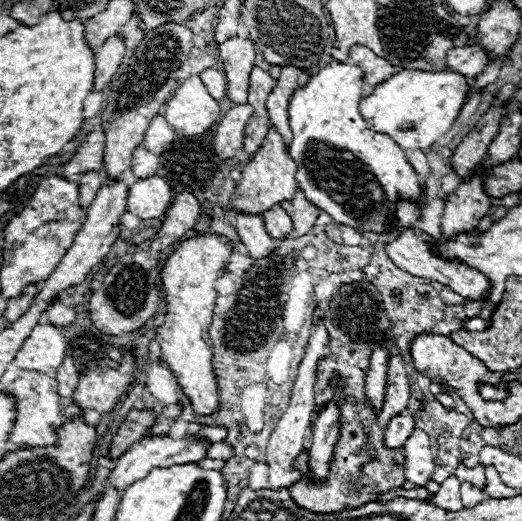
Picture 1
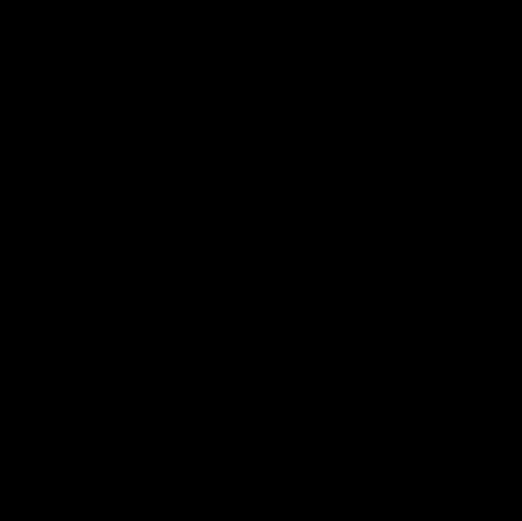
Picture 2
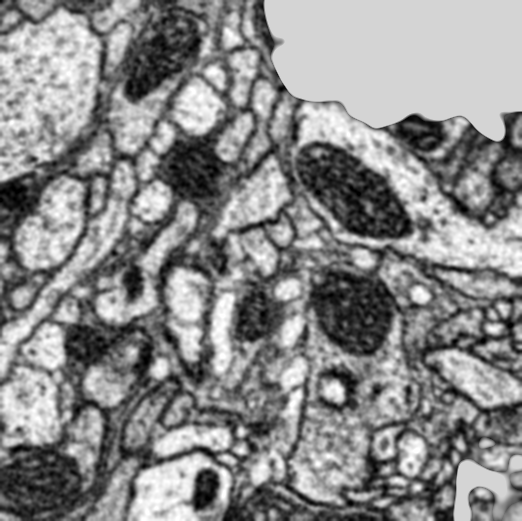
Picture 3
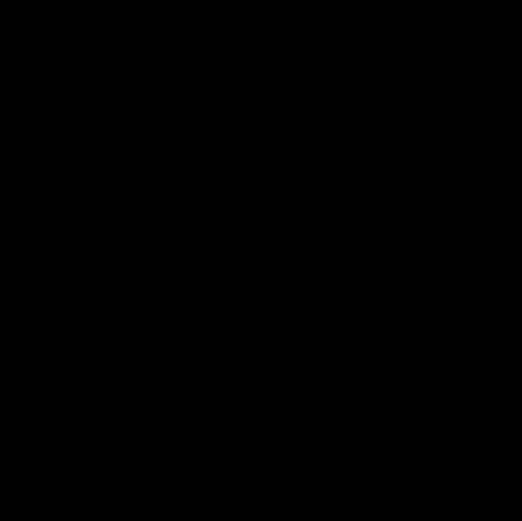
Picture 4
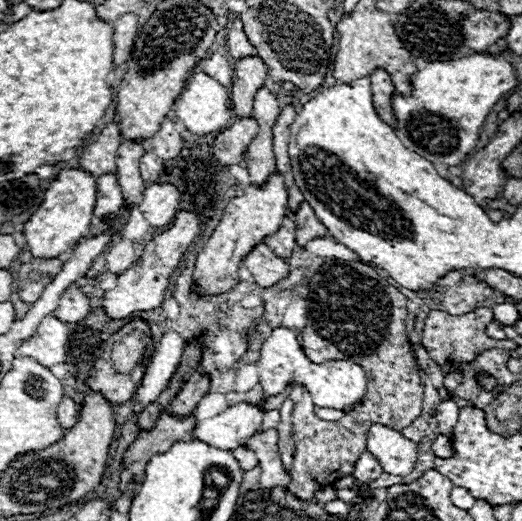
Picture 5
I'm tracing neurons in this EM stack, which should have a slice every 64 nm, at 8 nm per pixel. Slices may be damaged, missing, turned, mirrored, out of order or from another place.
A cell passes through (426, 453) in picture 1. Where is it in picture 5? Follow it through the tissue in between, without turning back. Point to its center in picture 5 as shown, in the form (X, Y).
(399, 455)

